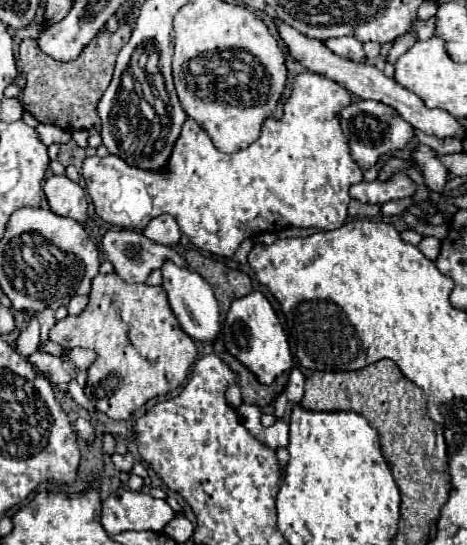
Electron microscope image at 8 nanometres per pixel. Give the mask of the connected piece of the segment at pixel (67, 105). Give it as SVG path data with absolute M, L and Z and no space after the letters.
M127 22L119 26L117 32L103 32L95 36L79 58L71 62L59 62L45 54L37 40L23 40L19 44L19 62L21 70L25 74L25 88L21 94L23 108L31 112L39 122L55 124L63 130L89 130L91 126L99 128L99 116L97 116L97 104L103 96L103 90L111 82L111 74L115 68L115 58L127 38L131 36L131 28Z

